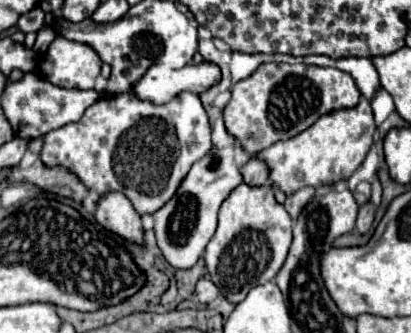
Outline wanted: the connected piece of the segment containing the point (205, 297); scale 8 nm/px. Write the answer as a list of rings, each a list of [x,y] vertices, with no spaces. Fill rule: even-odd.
[[[202,277],[202,279],[198,281],[198,285],[196,285],[196,297],[198,297],[198,301],[200,301],[202,305],[214,303],[214,301],[218,299],[218,295],[220,295],[220,291],[218,291],[218,287],[216,287],[210,279]]]

